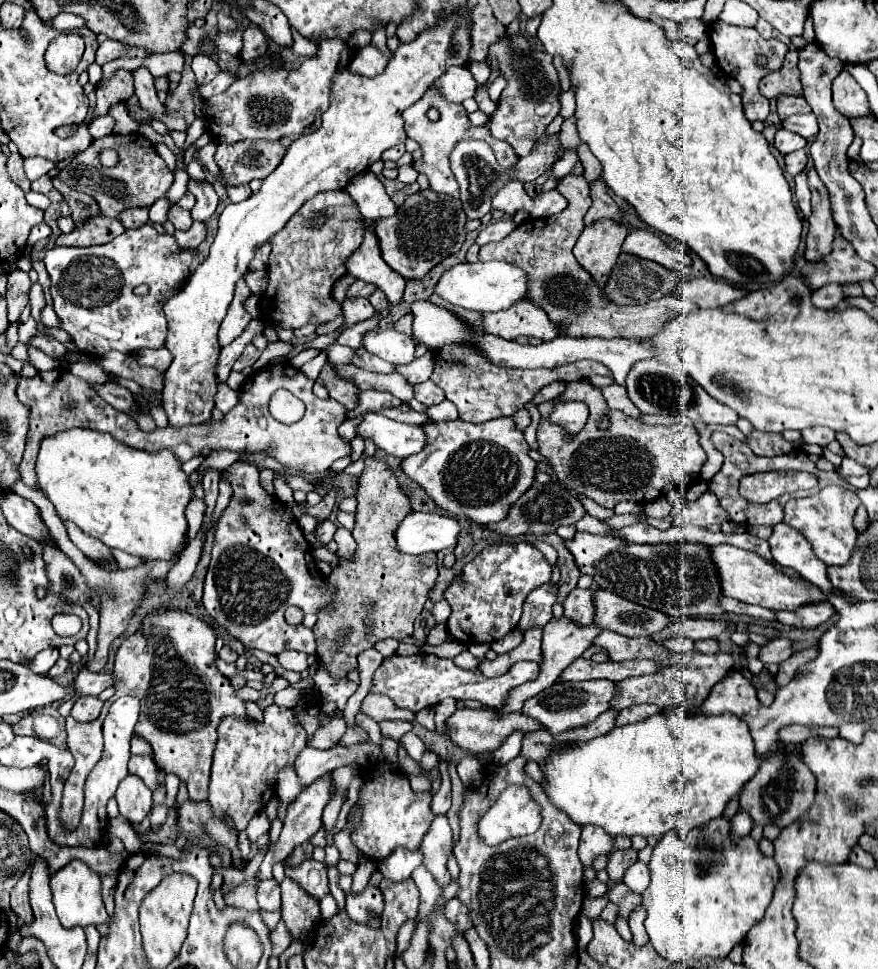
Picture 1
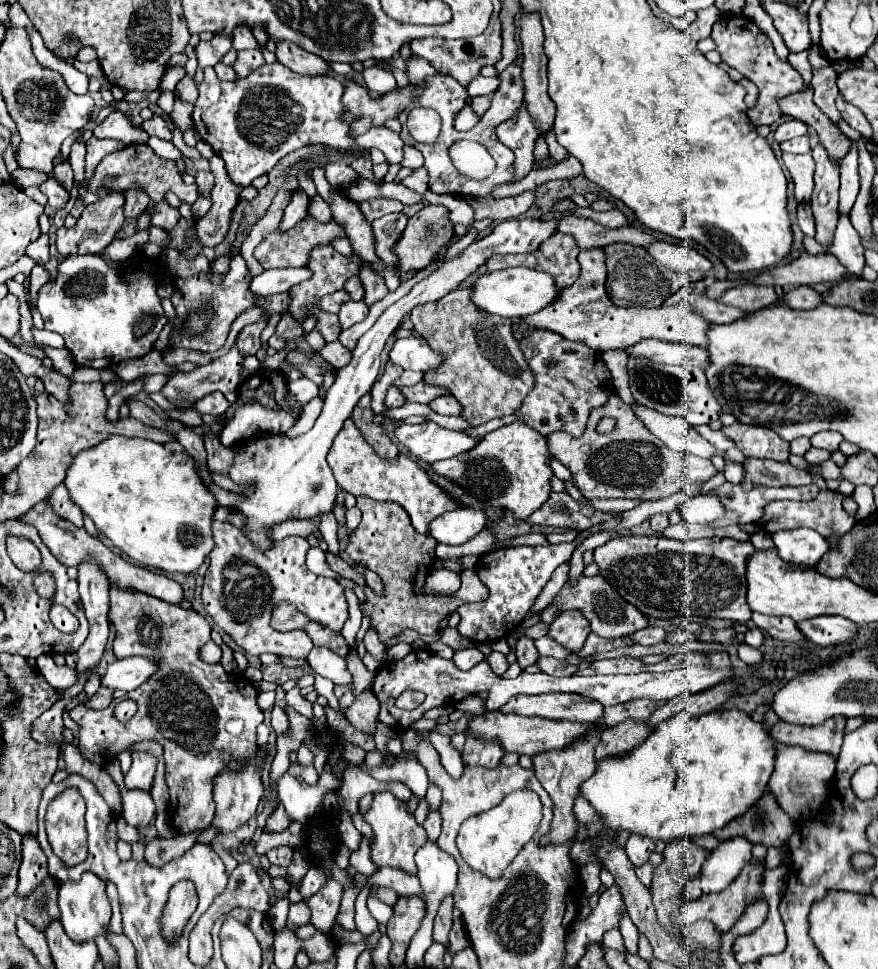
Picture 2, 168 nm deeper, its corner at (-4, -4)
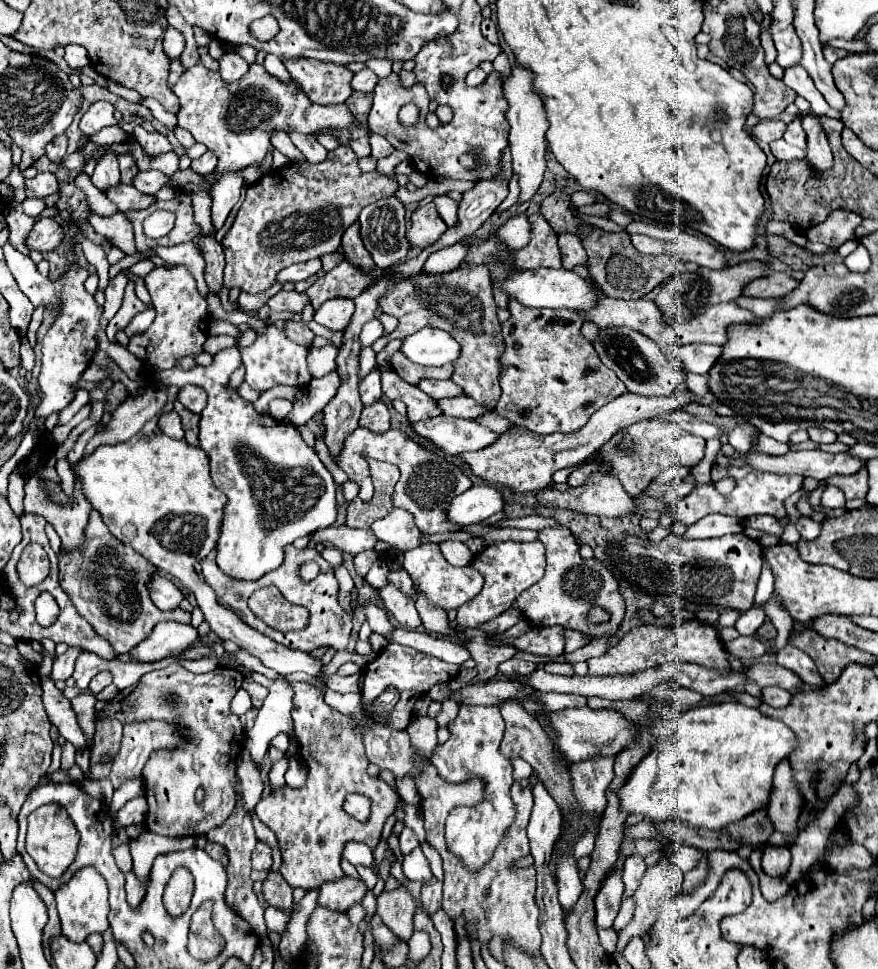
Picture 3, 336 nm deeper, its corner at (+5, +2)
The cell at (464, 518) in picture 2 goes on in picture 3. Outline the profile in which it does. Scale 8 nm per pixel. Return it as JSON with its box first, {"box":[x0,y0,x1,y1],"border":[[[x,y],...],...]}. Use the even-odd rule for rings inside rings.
{"box":[446,486,502,526],"border":[[[472,486],[470,490],[466,490],[464,494],[456,496],[450,502],[446,518],[456,526],[470,526],[490,518],[500,510],[502,510],[502,496],[496,488]]]}

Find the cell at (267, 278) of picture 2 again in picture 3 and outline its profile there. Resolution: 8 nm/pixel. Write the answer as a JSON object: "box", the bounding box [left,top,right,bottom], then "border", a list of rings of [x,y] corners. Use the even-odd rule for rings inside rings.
{"box":[278,260,322,282],"border":[[[310,260],[304,264],[292,264],[284,270],[278,272],[278,282],[298,282],[298,280],[306,280],[312,274],[318,274],[318,270],[322,268],[320,260]]]}

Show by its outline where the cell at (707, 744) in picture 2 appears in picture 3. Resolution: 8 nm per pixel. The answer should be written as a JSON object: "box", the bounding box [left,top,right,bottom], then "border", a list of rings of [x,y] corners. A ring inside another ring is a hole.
{"box":[616,702,796,828],"border":[[[722,702],[692,708],[675,721],[659,719],[659,737],[653,740],[652,750],[634,766],[630,778],[616,790],[620,810],[626,814],[642,814],[650,822],[666,822],[668,818],[680,818],[692,826],[722,828],[730,822],[742,820],[746,814],[766,806],[772,786],[774,766],[792,754],[796,738],[788,726],[778,720],[762,716],[756,708],[748,708],[740,702]]]}

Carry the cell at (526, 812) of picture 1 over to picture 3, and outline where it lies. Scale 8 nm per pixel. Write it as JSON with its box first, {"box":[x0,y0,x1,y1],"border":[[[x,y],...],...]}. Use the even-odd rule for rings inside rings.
{"box":[430,704,516,872],"border":[[[462,704],[458,716],[448,724],[448,730],[450,730],[450,740],[444,742],[442,746],[438,746],[440,750],[434,752],[434,758],[430,758],[430,762],[438,768],[438,774],[442,774],[442,778],[446,778],[450,782],[462,782],[462,780],[468,780],[474,776],[484,778],[486,780],[486,796],[474,808],[454,808],[450,812],[450,816],[446,820],[446,844],[448,844],[448,850],[454,856],[458,856],[468,870],[480,872],[490,862],[494,850],[504,840],[506,830],[512,826],[512,822],[516,818],[514,800],[510,796],[510,786],[514,782],[512,764],[508,758],[504,758],[498,752],[498,746],[500,746],[500,740],[504,734],[504,718],[500,714],[500,708],[496,708],[496,706],[466,706],[466,704]]]}

